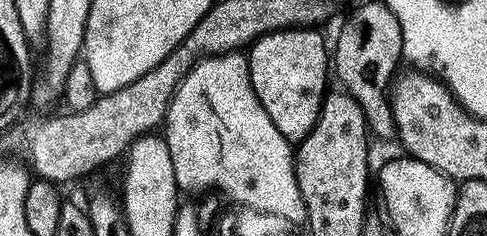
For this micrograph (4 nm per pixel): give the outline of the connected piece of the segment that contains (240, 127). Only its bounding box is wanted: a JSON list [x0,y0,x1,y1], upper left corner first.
[162,51,305,216]

